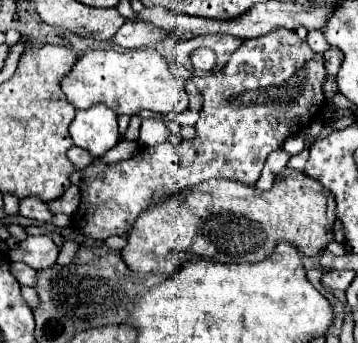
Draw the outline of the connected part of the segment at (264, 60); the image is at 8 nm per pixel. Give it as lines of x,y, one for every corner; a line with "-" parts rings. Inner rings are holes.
272,30
260,38
244,40
244,44
232,54
228,64
208,76
192,76
192,82
204,98
204,108
200,110
200,120
196,122
196,136
182,140
180,144
154,144
142,146
130,160
104,166
94,160
86,168
86,178
80,184
82,204
76,212
76,222
82,226
86,236
94,240
106,240
110,236
126,236
126,232
136,222
138,214
154,208
164,198
186,190
198,182
210,178
228,178
242,184
254,184
260,178
266,156
282,148
284,140
298,134
300,126
306,126
310,118
318,116
326,106
322,92
322,82
326,78
322,54
310,52
310,46
298,38
294,30

